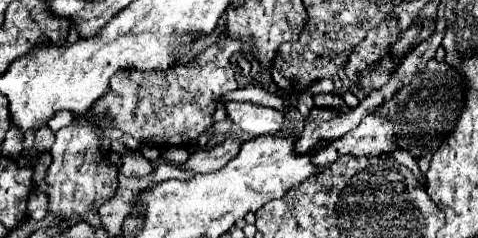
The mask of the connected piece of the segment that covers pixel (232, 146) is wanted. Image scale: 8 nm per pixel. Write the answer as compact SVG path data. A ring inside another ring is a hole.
M230 135L226 141L218 143L214 149L194 151L192 157L178 167L184 171L190 171L190 173L196 173L196 175L212 173L212 171L222 169L232 157L236 157L238 151L240 151L240 141L234 135Z

